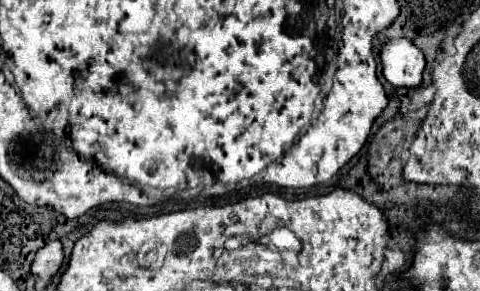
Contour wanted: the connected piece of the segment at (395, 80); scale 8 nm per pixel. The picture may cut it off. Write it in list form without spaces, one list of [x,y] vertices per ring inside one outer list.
[[[390,40],[382,46],[382,74],[394,88],[418,88],[426,66],[424,54],[410,40]]]

